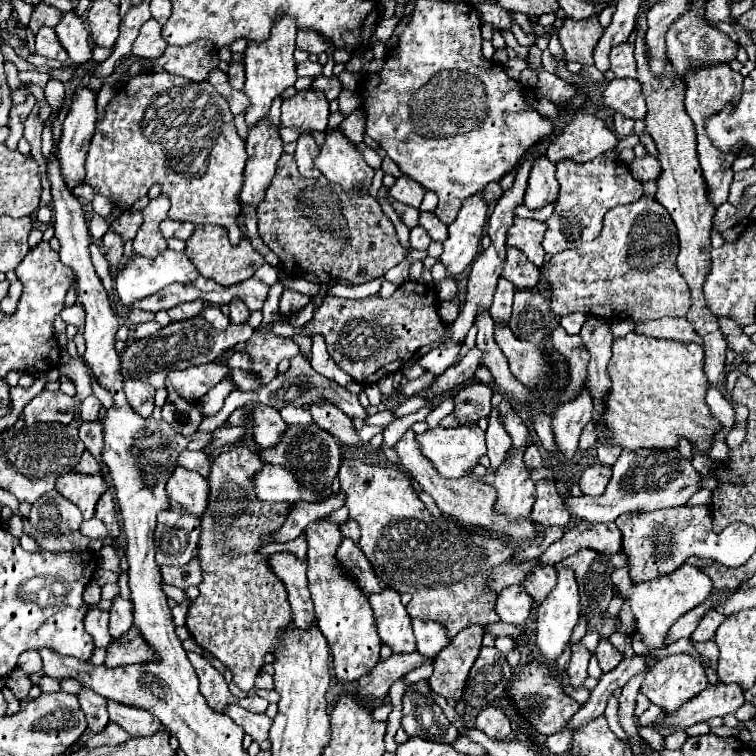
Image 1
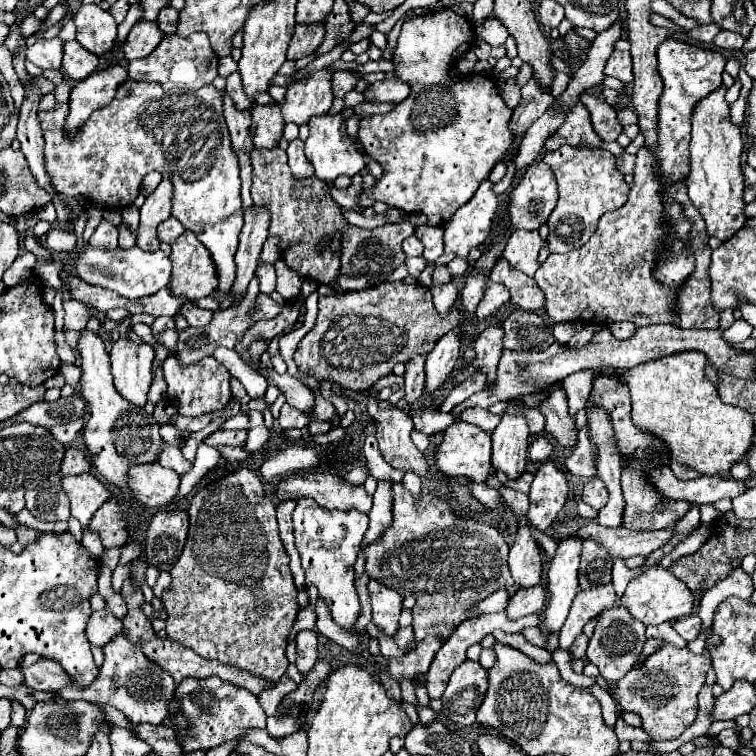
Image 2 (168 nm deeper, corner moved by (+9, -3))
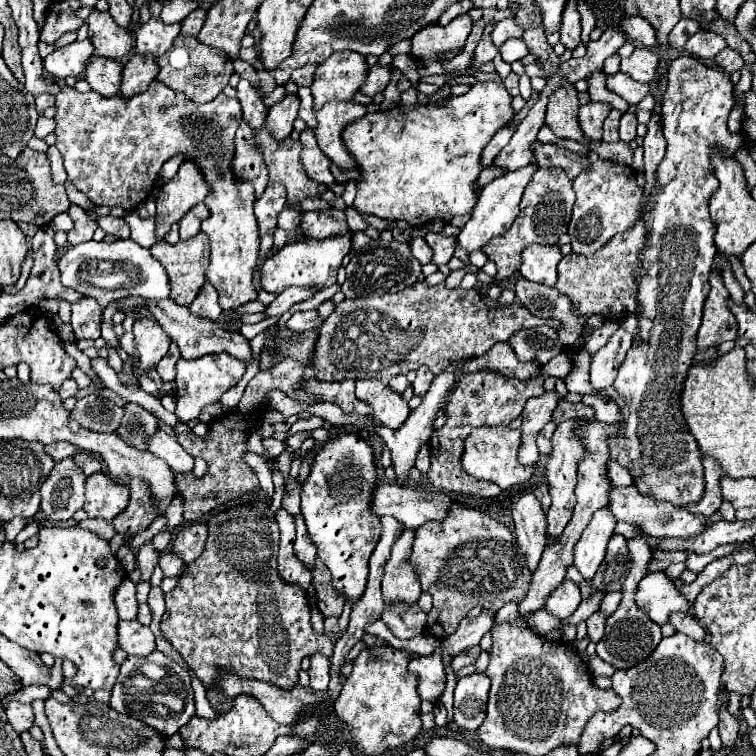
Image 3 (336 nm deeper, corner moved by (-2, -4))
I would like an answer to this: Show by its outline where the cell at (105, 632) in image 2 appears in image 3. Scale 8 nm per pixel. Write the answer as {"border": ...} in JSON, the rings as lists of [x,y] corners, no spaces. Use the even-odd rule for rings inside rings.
{"border":[[[136,620],[118,624],[118,642],[122,650],[134,656],[148,656],[150,652],[156,650],[152,630]]]}

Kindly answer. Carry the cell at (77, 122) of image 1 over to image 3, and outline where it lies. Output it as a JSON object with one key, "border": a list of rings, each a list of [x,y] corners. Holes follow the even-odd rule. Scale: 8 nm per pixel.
{"border":[[[134,54],[126,66],[124,66],[124,74],[122,74],[122,90],[120,96],[132,96],[132,94],[140,94],[144,92],[150,82],[158,76],[158,64],[154,56],[140,56]]]}

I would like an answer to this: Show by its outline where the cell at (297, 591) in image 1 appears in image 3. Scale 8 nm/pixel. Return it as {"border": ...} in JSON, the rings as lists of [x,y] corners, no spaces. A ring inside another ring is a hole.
{"border":[[[312,656],[310,658],[310,688],[312,690],[326,690],[328,682],[330,682],[330,660],[326,656]]]}

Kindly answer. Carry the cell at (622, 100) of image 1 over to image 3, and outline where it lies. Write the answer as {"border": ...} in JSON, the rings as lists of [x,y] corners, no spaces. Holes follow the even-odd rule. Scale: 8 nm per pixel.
{"border":[[[626,112],[622,116],[622,120],[620,120],[620,140],[626,142],[626,144],[630,144],[636,138],[636,126],[638,126],[636,114]]]}

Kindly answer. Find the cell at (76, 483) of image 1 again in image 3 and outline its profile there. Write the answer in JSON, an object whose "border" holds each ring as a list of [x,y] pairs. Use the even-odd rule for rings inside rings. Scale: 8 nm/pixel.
{"border":[[[98,472],[86,480],[86,502],[84,510],[88,518],[114,520],[130,500],[130,488]]]}

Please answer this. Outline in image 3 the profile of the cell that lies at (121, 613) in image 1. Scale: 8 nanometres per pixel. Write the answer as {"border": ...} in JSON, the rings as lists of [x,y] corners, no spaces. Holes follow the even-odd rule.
{"border":[[[156,650],[156,654],[150,654],[146,658],[128,656],[128,660],[120,668],[120,676],[116,680],[116,686],[112,688],[112,698],[110,698],[108,704],[116,712],[136,716],[138,720],[156,728],[158,732],[164,732],[166,736],[176,734],[184,724],[188,724],[188,720],[192,716],[196,716],[194,690],[190,686],[190,674],[178,662],[174,662],[172,658],[168,658],[166,654],[162,654],[158,650]],[[146,662],[152,662],[152,664],[164,668],[168,678],[162,680],[162,686],[156,686],[154,680],[148,680],[148,678],[142,676],[142,666]]]}

